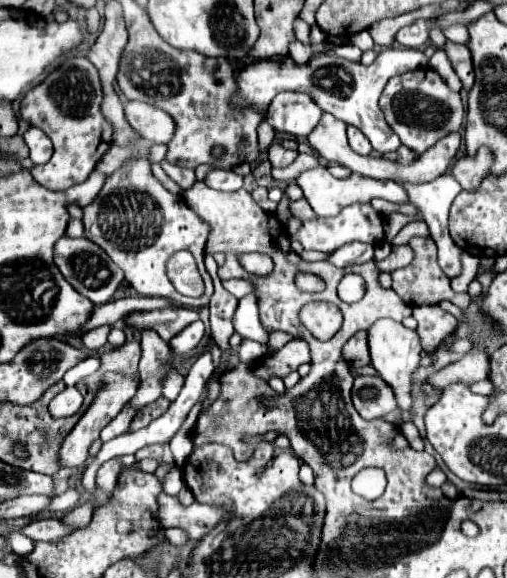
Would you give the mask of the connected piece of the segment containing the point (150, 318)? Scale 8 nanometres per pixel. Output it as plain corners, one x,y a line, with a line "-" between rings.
173,306
154,311
136,311
124,317
124,321
136,329
154,329
164,341
170,341
186,325
198,319
199,315
193,309

